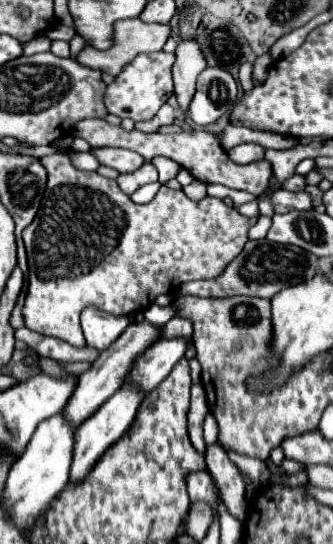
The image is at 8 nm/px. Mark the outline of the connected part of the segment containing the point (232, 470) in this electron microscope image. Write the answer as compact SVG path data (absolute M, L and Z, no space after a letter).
M206 445L204 459L206 459L206 471L214 477L222 501L228 507L228 513L234 519L244 521L248 505L244 499L244 481L240 469L228 459L228 455L220 445Z

